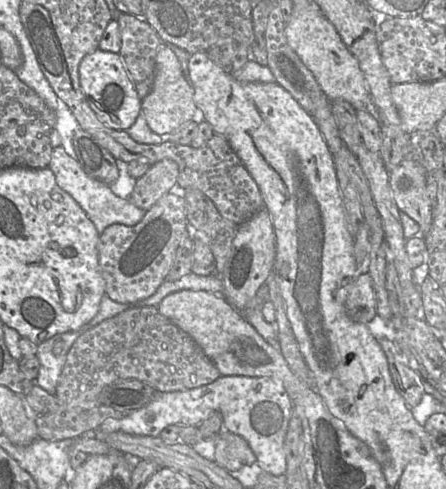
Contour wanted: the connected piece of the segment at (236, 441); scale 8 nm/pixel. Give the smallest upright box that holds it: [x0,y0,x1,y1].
[214,430,256,472]

